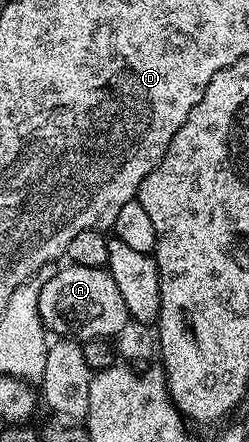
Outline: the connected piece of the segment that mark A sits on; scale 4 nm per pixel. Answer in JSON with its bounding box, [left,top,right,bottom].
[40,264,132,340]

